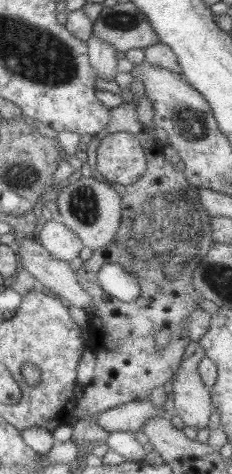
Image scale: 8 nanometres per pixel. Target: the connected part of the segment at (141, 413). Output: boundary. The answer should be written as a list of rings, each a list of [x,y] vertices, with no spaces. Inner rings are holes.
[[[150,399],[128,402],[117,407],[110,407],[95,416],[95,424],[106,432],[141,430],[141,426],[150,417],[166,416],[163,408],[152,406]]]

